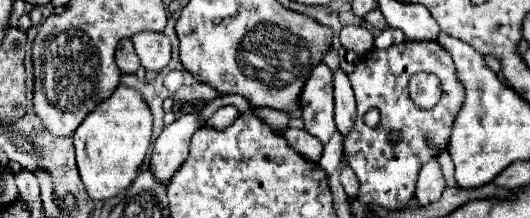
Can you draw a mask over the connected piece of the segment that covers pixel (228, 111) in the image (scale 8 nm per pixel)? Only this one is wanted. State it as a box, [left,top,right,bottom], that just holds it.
[207,106,239,128]

